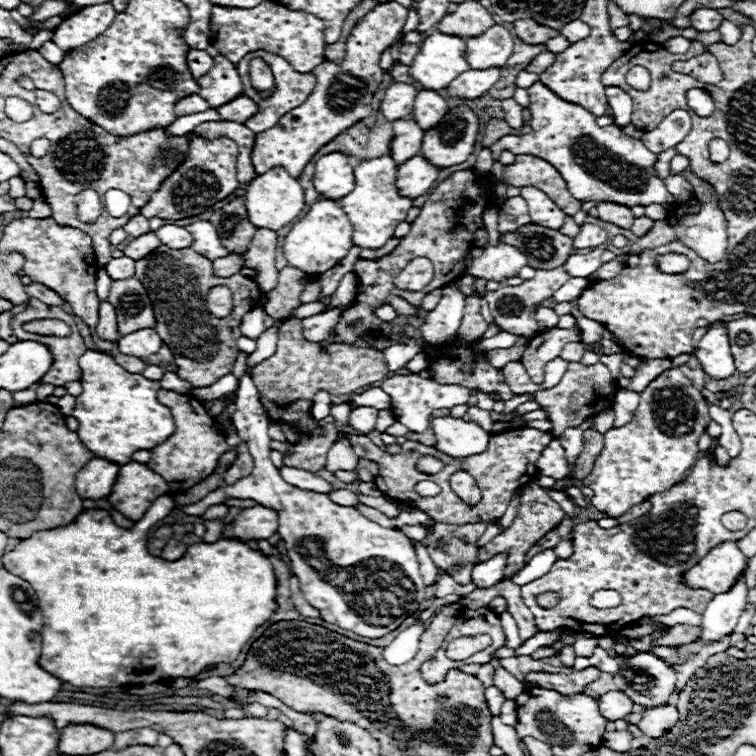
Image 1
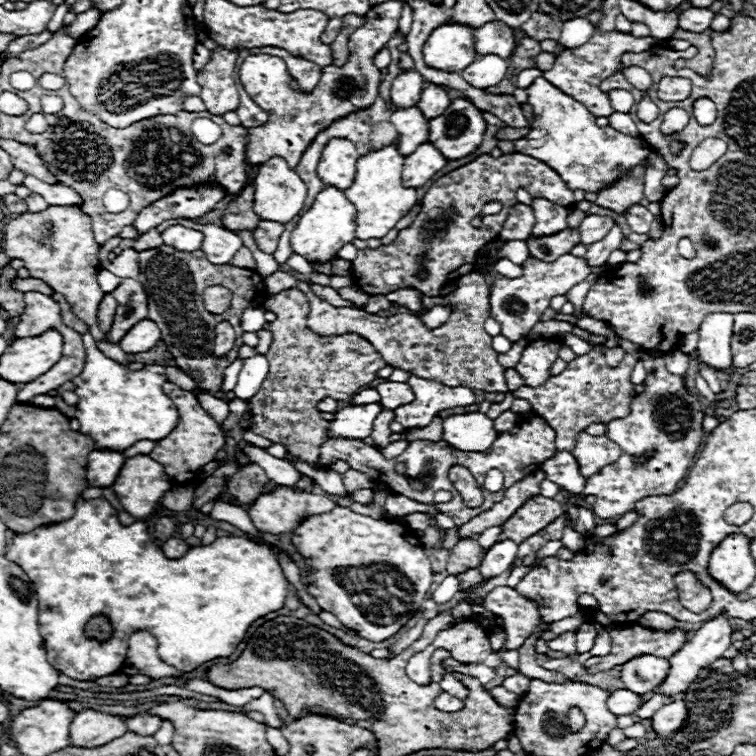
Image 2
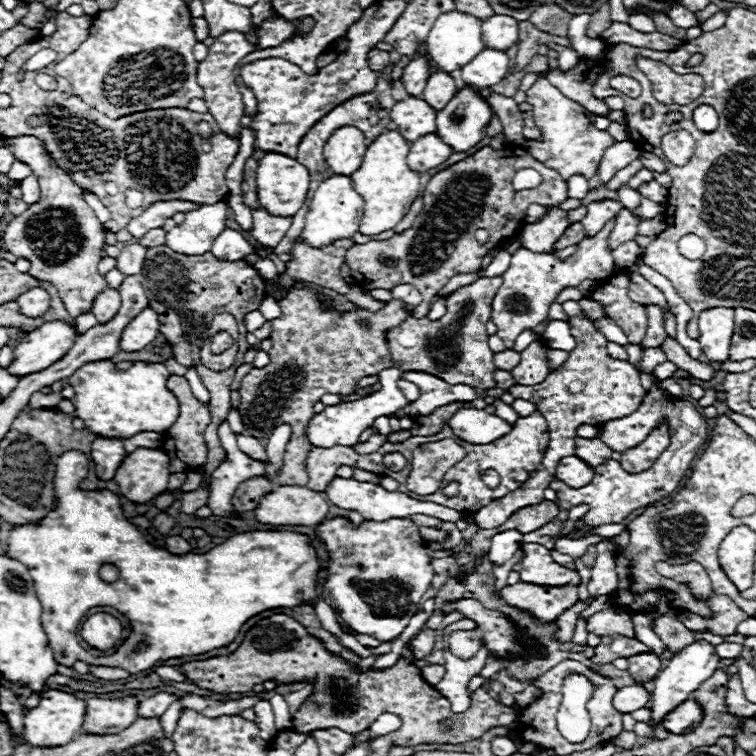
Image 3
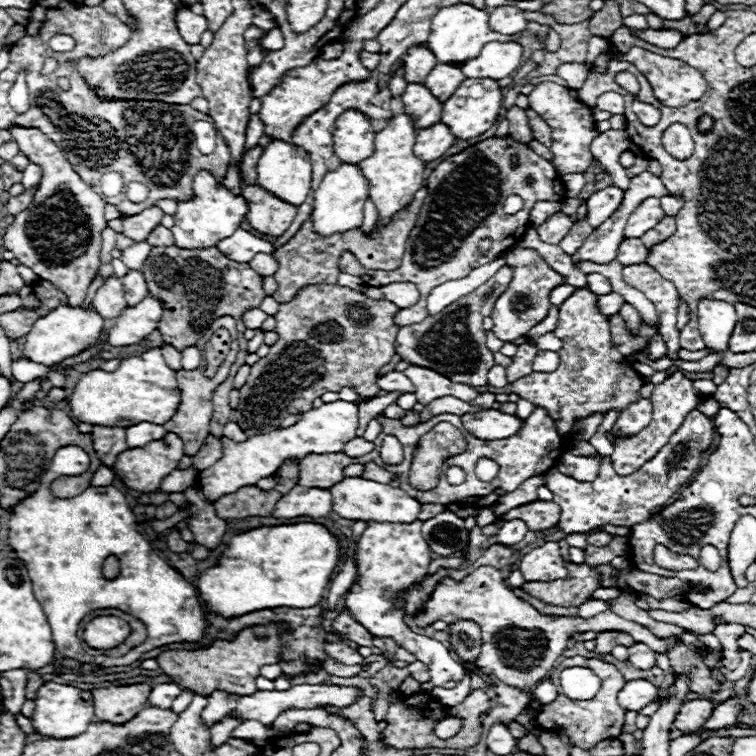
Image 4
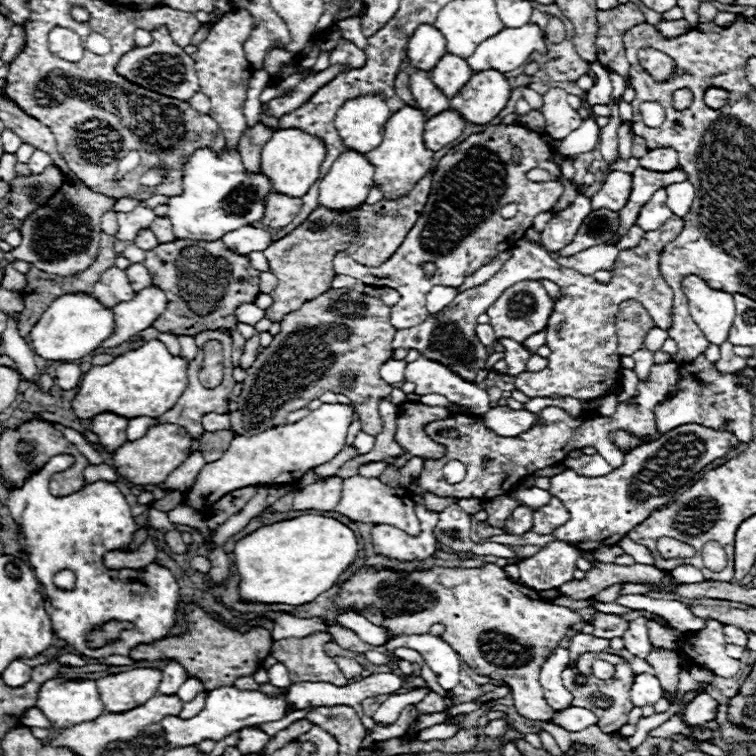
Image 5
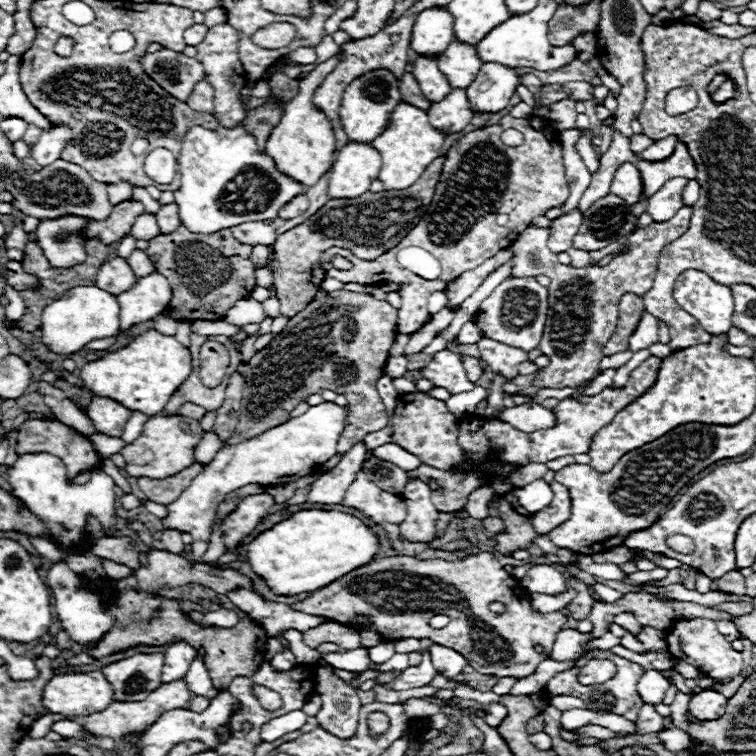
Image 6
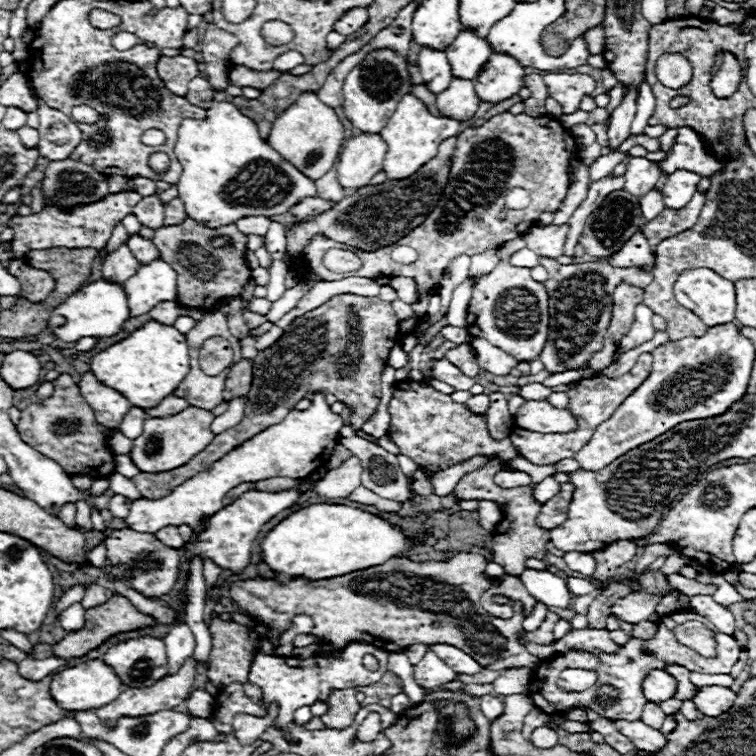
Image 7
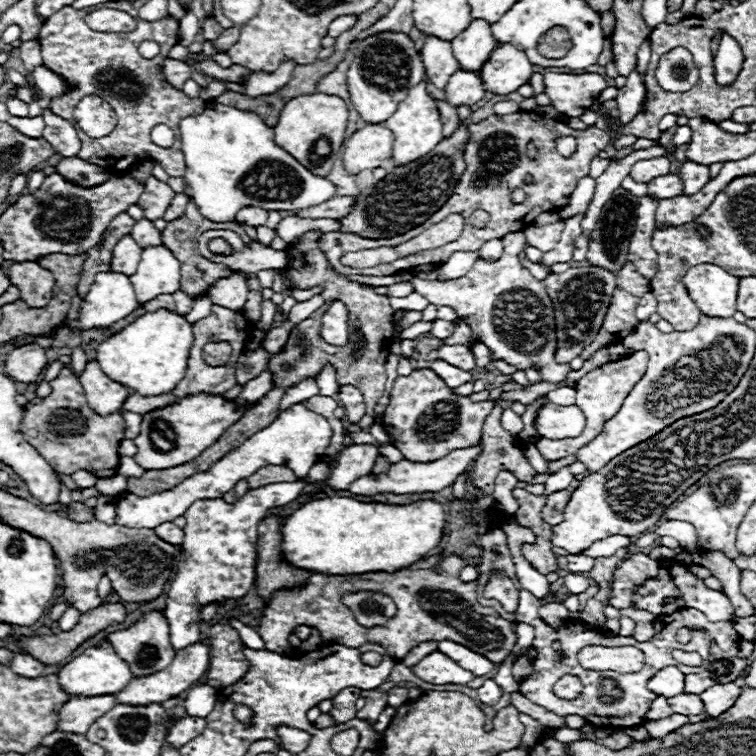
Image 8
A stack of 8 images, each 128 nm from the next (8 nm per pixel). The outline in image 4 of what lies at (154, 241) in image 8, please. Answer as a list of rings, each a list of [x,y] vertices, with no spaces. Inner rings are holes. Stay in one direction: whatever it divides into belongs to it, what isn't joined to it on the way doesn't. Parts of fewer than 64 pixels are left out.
[[[130,270],[124,278],[124,290],[126,290],[126,298],[128,298],[128,306],[140,302],[140,298],[144,298],[148,294],[148,286],[144,280],[144,274],[140,270]]]

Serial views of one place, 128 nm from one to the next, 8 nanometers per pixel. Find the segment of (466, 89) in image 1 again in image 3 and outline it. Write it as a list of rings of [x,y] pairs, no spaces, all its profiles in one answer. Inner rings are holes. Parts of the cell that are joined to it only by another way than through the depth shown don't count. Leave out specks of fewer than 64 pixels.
[[[484,48],[472,62],[462,66],[462,80],[470,86],[494,86],[502,82],[510,70],[510,56],[506,50]]]

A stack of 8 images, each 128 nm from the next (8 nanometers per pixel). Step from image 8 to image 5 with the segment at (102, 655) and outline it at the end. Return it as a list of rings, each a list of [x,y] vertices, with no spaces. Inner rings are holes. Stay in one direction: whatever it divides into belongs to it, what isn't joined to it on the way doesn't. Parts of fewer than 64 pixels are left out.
[[[52,678],[40,688],[36,708],[40,708],[58,730],[94,720],[104,712],[96,680],[58,682]]]

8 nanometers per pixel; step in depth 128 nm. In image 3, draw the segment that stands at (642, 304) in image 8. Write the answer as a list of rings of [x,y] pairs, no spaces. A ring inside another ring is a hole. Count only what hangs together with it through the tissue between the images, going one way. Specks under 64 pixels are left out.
[[[646,348],[642,354],[642,368],[652,374],[652,368],[666,362],[666,354],[660,348]]]

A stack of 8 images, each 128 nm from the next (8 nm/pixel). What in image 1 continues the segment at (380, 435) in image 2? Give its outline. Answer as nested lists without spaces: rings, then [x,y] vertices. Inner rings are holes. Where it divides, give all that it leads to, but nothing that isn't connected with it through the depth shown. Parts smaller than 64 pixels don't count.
[[[390,410],[378,412],[378,420],[376,420],[376,430],[378,430],[380,434],[384,434],[384,432],[386,432],[386,428],[388,428],[388,426],[392,426],[394,422],[396,422],[396,418],[394,418],[394,414],[392,414]]]

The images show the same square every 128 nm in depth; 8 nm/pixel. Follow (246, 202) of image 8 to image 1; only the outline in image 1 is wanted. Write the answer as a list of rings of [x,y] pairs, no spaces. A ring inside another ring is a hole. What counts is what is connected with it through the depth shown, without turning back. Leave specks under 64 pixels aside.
[[[166,224],[160,230],[156,230],[156,236],[160,238],[160,242],[164,246],[174,248],[174,250],[182,250],[182,248],[190,248],[192,246],[192,234],[184,226]]]

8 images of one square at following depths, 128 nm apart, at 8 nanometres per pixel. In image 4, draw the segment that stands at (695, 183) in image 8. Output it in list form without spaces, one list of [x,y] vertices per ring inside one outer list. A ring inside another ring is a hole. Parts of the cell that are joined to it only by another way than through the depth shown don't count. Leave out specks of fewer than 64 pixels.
[[[646,198],[634,212],[632,218],[628,218],[626,226],[626,238],[640,238],[644,232],[648,232],[652,226],[656,226],[664,218],[664,210],[658,198]]]

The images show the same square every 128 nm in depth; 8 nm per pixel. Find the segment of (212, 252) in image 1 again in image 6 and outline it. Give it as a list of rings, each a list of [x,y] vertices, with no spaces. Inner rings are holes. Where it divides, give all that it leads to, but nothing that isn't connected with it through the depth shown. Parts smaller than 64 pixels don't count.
[[[244,222],[244,224],[238,224],[232,228],[232,234],[236,236],[236,240],[244,242],[244,244],[250,244],[250,246],[256,246],[256,244],[274,244],[276,240],[276,230],[266,224],[266,222]]]

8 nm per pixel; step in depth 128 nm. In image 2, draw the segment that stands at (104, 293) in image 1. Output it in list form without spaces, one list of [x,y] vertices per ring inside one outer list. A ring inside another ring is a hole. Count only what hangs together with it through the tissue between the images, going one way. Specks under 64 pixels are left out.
[[[102,270],[102,272],[98,274],[98,282],[100,282],[100,288],[108,294],[108,292],[112,292],[112,290],[122,282],[122,278],[114,276],[114,274],[108,272],[108,270]]]

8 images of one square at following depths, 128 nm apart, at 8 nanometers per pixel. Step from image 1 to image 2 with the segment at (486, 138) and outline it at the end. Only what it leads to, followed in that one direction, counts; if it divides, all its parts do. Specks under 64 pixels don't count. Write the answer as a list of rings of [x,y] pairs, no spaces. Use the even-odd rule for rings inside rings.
[[[526,126],[526,128],[502,128],[500,132],[498,132],[498,140],[520,140],[520,138],[526,138],[528,134],[530,134],[530,126]]]

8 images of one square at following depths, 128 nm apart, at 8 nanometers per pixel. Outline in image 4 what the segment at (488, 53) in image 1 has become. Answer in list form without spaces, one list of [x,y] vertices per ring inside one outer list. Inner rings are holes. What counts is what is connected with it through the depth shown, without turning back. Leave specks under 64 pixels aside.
[[[498,6],[490,14],[490,26],[500,34],[510,36],[526,30],[526,18],[524,12],[516,6]]]

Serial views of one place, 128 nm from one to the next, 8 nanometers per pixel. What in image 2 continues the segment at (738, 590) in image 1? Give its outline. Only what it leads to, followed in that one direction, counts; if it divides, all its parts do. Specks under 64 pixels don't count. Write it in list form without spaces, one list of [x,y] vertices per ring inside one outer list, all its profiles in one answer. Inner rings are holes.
[[[716,616],[716,618],[710,618],[702,624],[700,630],[694,632],[694,636],[668,660],[670,662],[670,670],[668,670],[668,676],[664,678],[664,682],[658,686],[658,692],[666,694],[666,696],[678,696],[678,694],[684,694],[688,690],[688,686],[700,676],[700,670],[710,666],[714,660],[722,658],[724,650],[730,648],[730,624],[728,624],[728,618],[726,616]]]

